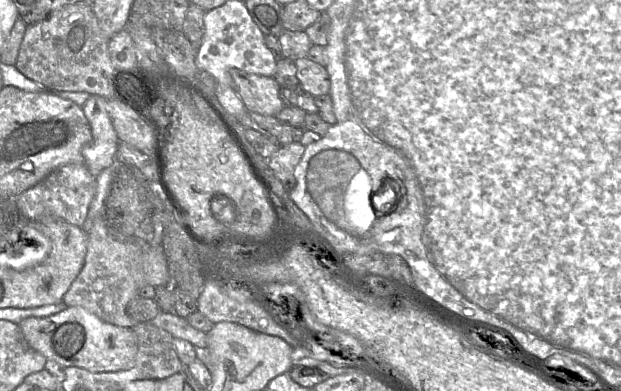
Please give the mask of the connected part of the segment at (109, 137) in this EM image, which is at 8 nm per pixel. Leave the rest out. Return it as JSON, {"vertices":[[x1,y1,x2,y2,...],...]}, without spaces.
{"vertices":[[91,95,82,106,92,131,91,142,83,148,84,165,95,178,115,162,119,145,117,133,106,110,105,98]]}

